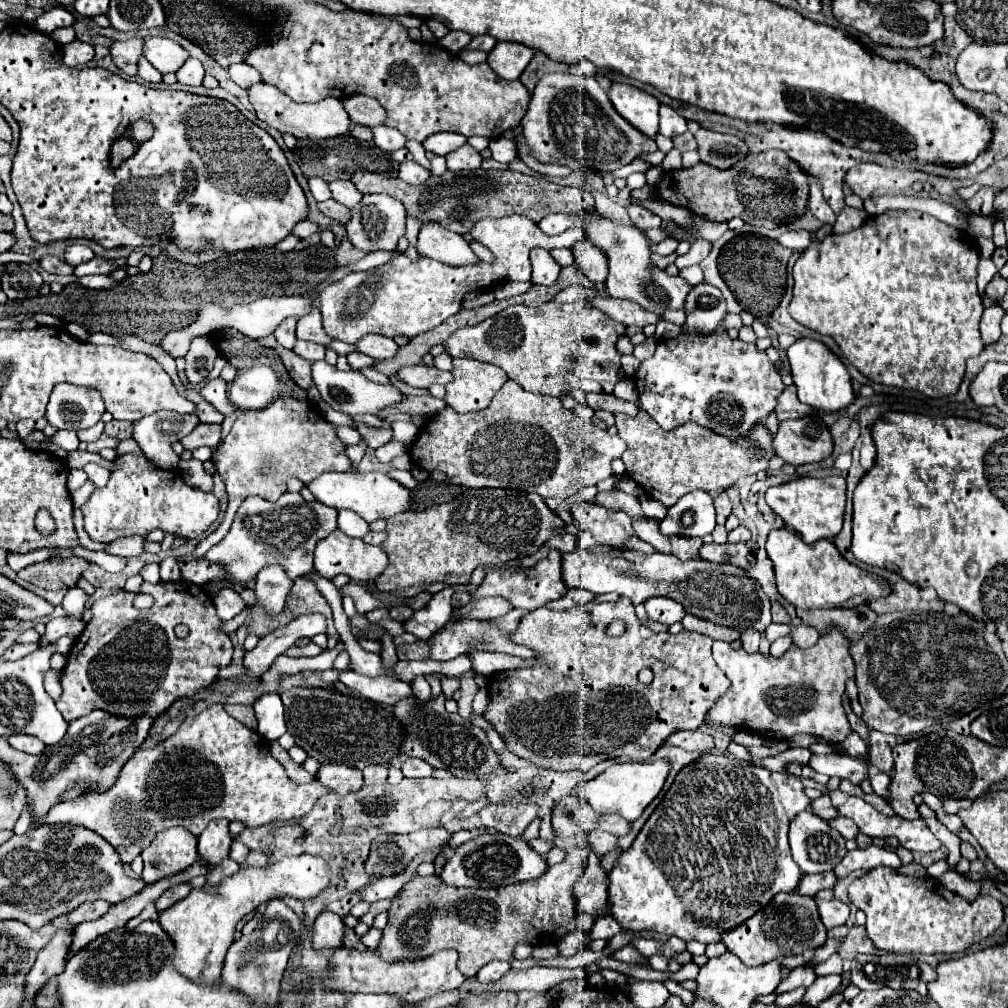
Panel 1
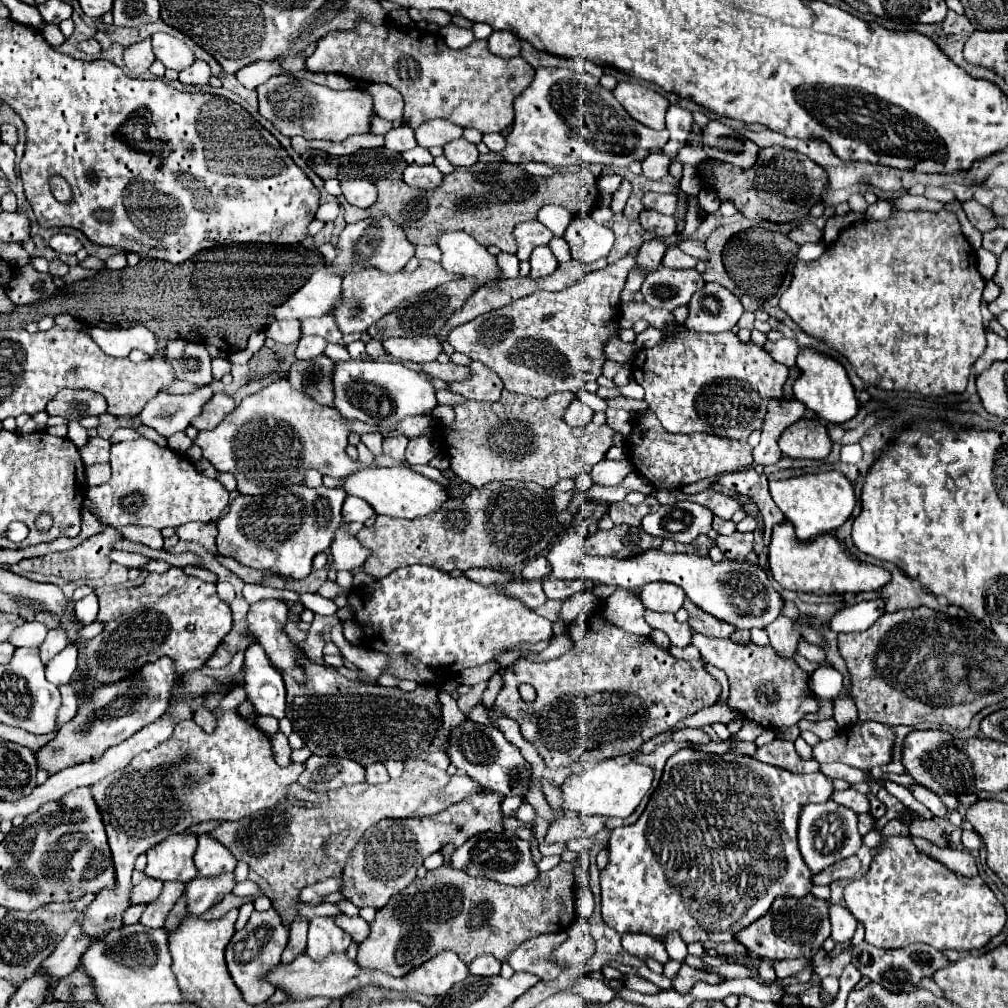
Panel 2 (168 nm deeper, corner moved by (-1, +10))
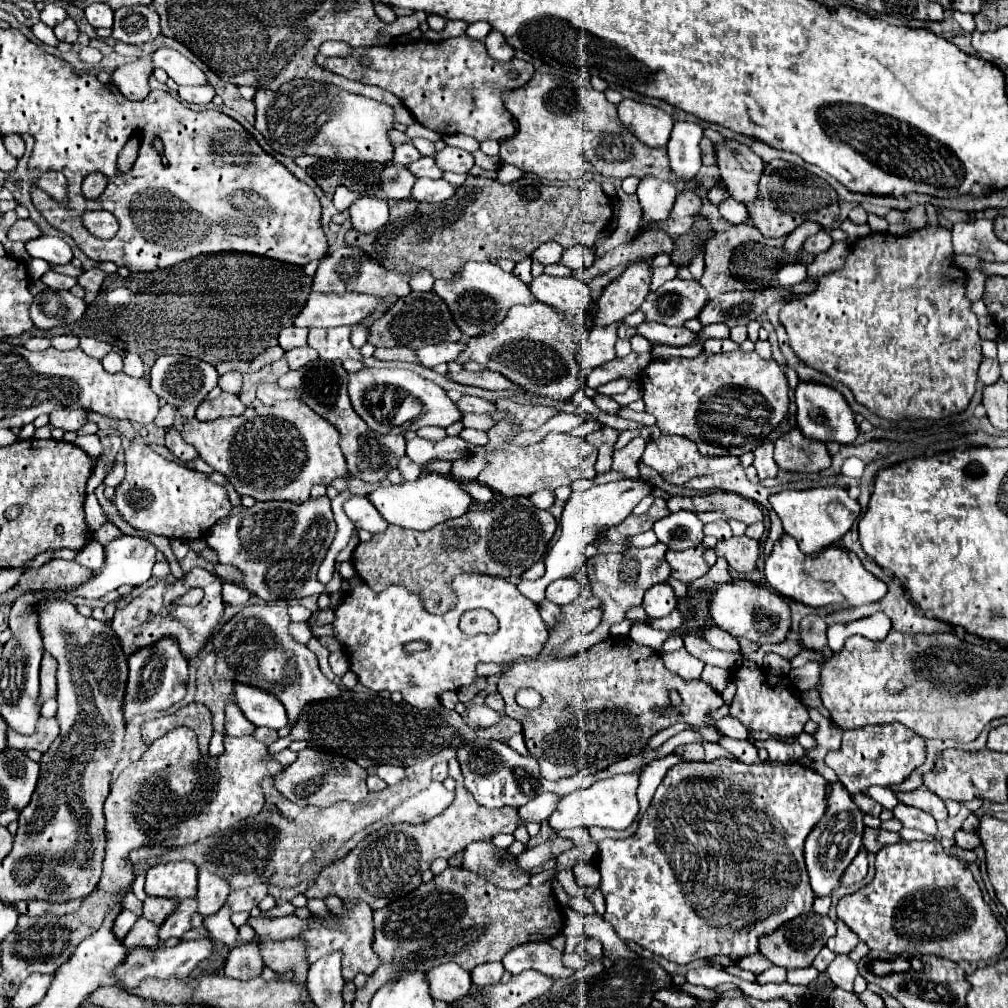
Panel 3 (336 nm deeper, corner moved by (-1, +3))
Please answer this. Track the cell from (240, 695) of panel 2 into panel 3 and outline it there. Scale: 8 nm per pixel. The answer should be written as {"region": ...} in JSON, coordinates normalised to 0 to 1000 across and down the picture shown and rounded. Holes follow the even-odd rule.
{"region":[[[212,726],[211,730],[207,737],[207,749],[208,750],[216,750],[220,748],[222,745],[222,738],[221,738],[222,729],[217,726]]]}

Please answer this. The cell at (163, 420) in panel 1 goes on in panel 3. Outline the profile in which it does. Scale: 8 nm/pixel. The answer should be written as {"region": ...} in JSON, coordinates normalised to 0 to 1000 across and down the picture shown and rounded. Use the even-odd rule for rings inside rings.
{"region":[[[164,401],[160,407],[158,407],[158,411],[154,413],[154,421],[156,423],[160,423],[160,425],[172,425],[172,421],[174,421],[174,411],[176,411],[176,405],[172,403],[172,401]]]}

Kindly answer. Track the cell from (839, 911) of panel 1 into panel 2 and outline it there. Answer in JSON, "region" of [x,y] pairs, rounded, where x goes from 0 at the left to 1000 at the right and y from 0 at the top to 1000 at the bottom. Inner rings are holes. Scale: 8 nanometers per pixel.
{"region":[[[824,898],[822,910],[824,910],[824,932],[828,936],[842,936],[850,922],[850,912],[834,898]]]}

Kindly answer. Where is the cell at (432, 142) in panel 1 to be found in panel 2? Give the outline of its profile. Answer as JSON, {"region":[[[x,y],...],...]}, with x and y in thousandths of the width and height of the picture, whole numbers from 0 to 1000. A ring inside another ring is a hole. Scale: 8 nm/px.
{"region":[[[430,118],[420,122],[414,130],[412,130],[412,138],[418,146],[430,146],[430,144],[443,144],[449,138],[455,138],[459,132],[457,126],[439,120],[439,118]]]}

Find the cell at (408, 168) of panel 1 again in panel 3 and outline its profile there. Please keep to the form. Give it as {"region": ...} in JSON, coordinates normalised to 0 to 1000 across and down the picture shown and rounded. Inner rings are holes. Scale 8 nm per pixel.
{"region":[[[414,177],[408,188],[408,194],[414,200],[439,200],[443,196],[447,196],[451,190],[451,187],[441,181],[439,177],[436,179],[428,179],[428,177]]]}

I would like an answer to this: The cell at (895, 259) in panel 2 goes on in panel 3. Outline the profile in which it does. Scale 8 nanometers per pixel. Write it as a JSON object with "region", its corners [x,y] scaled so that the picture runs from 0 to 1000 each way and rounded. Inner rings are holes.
{"region":[[[918,224],[902,234],[886,234],[882,230],[866,230],[858,236],[852,236],[850,240],[844,242],[842,254],[838,256],[838,262],[828,268],[828,270],[820,270],[811,278],[811,286],[803,292],[787,292],[779,304],[773,310],[773,317],[781,327],[783,333],[783,343],[789,347],[789,351],[801,361],[807,363],[818,371],[822,371],[824,375],[836,379],[838,383],[842,383],[850,395],[850,399],[854,399],[856,403],[860,403],[864,409],[868,409],[874,415],[882,415],[882,417],[894,417],[894,415],[938,415],[941,411],[947,409],[955,409],[963,397],[963,393],[967,391],[967,381],[969,381],[969,365],[975,357],[973,351],[973,333],[971,333],[971,317],[969,313],[963,310],[963,298],[957,292],[957,280],[959,280],[959,270],[955,266],[951,266],[945,258],[947,250],[945,250],[945,242],[943,242],[943,228],[938,224]]]}

